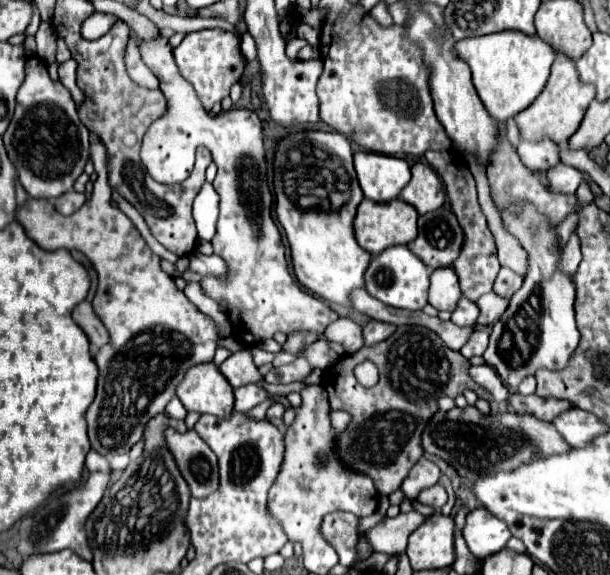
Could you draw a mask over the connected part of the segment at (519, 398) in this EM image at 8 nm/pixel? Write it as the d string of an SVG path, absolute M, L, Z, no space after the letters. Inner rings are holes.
M513 394L509 398L509 406L517 414L531 414L539 420L551 422L555 416L571 408L567 400L557 400L557 398L539 398L539 396L523 396L523 394Z

